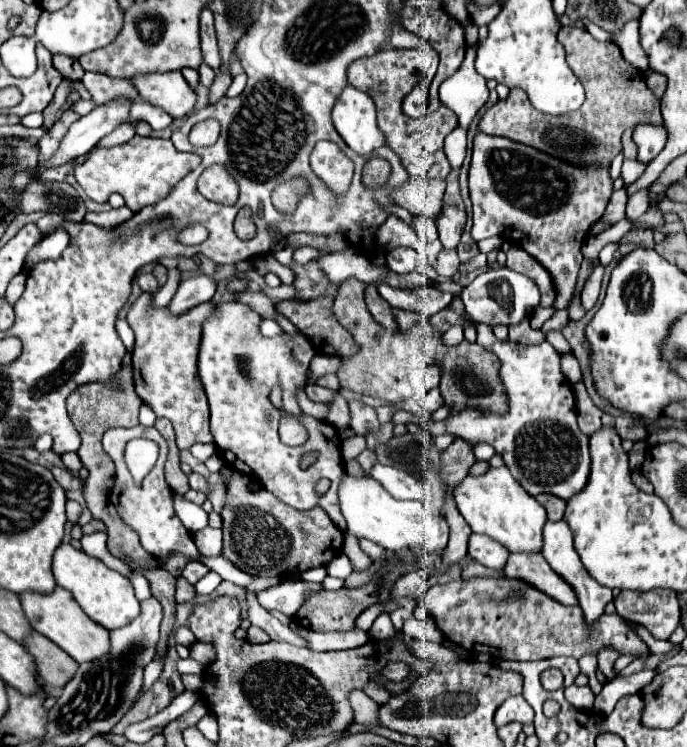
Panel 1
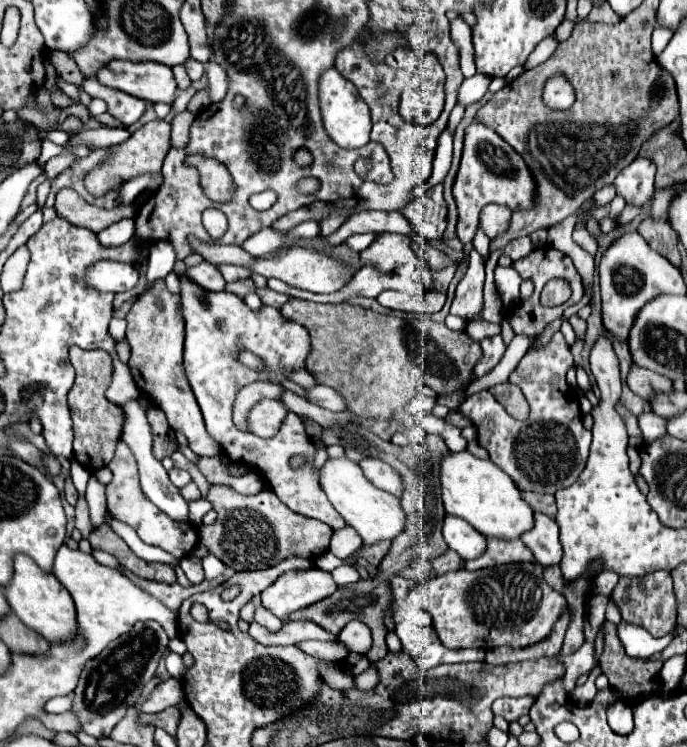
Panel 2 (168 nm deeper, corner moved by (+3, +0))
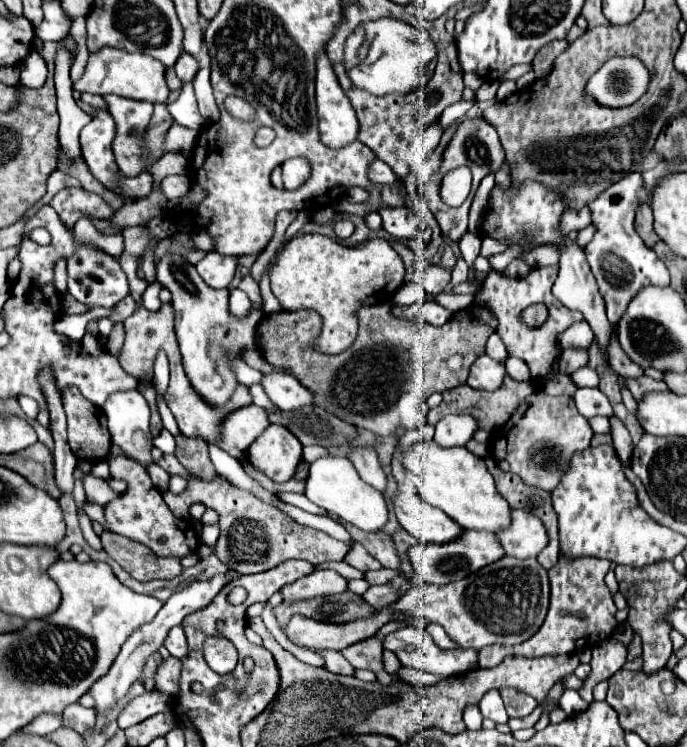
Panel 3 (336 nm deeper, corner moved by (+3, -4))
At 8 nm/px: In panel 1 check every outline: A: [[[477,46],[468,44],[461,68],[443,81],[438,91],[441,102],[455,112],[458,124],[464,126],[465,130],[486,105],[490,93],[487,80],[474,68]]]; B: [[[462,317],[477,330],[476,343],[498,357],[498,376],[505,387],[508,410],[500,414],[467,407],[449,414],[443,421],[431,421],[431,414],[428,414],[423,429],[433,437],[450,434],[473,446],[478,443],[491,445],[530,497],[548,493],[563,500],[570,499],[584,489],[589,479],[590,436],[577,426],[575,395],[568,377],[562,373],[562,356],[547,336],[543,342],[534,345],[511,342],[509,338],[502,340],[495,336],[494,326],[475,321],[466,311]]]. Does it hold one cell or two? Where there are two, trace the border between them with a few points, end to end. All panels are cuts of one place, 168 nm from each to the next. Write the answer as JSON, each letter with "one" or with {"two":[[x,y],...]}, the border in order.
{"A":"one","B":"one"}

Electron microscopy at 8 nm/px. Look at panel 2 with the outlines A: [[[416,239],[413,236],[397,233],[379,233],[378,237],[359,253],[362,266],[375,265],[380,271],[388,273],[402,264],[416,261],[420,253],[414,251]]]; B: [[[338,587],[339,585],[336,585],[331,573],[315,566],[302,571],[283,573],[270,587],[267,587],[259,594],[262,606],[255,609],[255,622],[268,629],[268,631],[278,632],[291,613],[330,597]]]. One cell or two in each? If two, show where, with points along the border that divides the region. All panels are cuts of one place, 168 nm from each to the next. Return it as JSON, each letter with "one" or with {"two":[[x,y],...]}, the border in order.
{"A":"one","B":{"two":[[262,606],[273,614],[283,621]]}}

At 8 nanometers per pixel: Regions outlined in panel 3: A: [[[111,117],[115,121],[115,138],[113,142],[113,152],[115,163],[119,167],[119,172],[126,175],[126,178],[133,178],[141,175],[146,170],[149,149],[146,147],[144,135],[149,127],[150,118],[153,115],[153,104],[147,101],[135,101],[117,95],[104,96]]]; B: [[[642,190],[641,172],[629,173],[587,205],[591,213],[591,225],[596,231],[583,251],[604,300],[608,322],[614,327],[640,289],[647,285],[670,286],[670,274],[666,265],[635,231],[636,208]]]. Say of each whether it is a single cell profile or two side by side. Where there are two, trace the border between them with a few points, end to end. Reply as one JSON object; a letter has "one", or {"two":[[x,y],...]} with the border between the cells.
{"A":"one","B":"one"}

